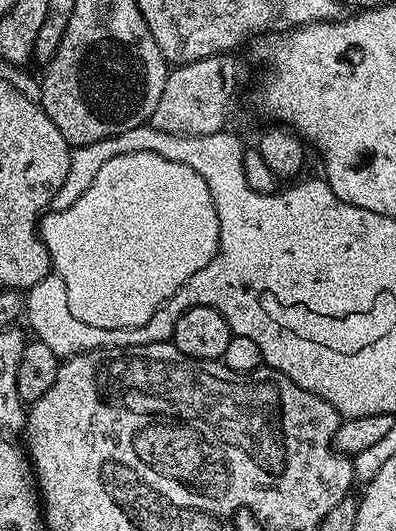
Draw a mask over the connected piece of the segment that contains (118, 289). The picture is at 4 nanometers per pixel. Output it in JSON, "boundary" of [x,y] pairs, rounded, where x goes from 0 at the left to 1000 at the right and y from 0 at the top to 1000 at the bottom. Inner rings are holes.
{"boundary":[[[328,286],[288,294],[288,301],[268,301],[268,309],[245,313],[227,354],[217,354],[217,362],[207,362],[187,384],[114,401],[106,411],[106,446],[121,478],[131,484],[131,508],[157,527],[157,535],[167,535],[167,565],[184,595],[207,603],[207,610],[227,610],[235,618],[326,621],[369,610],[379,595],[389,595],[389,588],[419,574],[429,557],[439,557],[449,542],[460,542],[460,535],[490,520],[490,512],[520,505],[520,497],[540,490],[545,469],[556,465],[556,399],[530,369],[530,354],[520,354],[520,339],[510,339],[490,316],[470,316],[470,309],[419,301],[419,294],[399,294],[389,286]]]}

